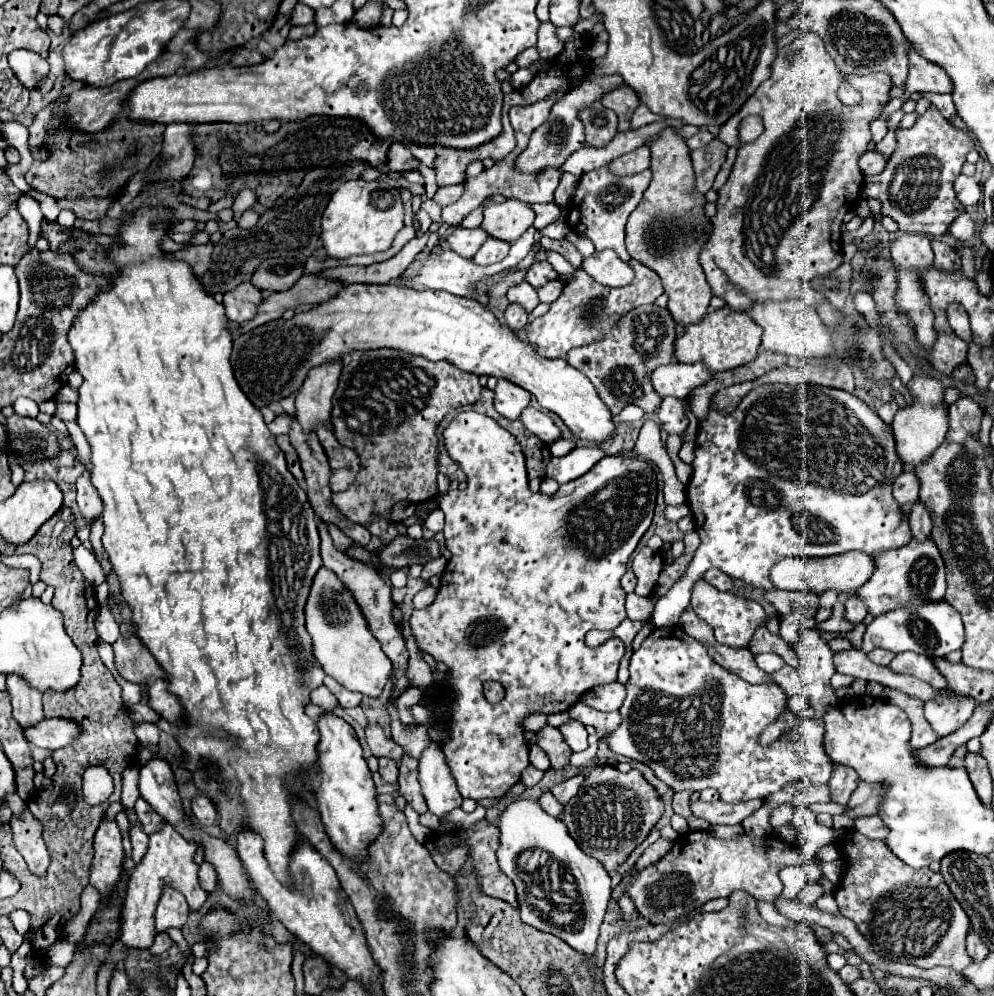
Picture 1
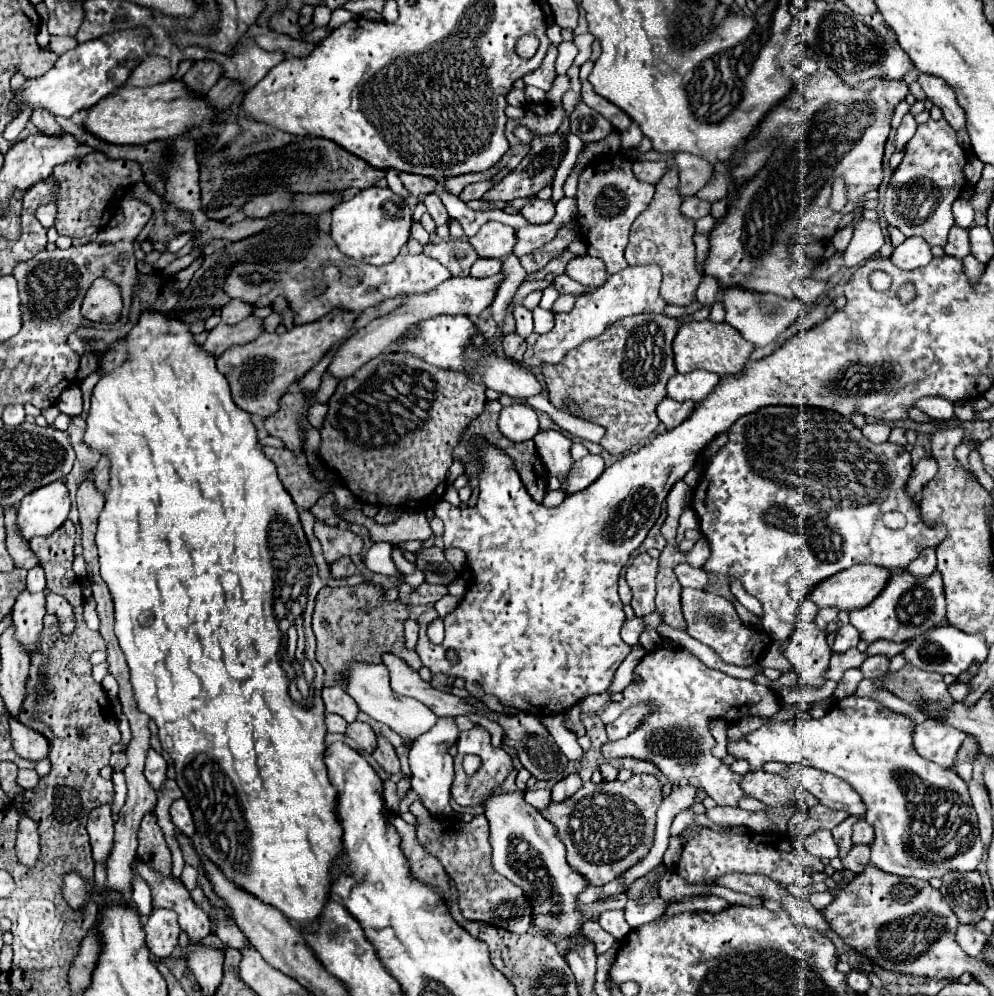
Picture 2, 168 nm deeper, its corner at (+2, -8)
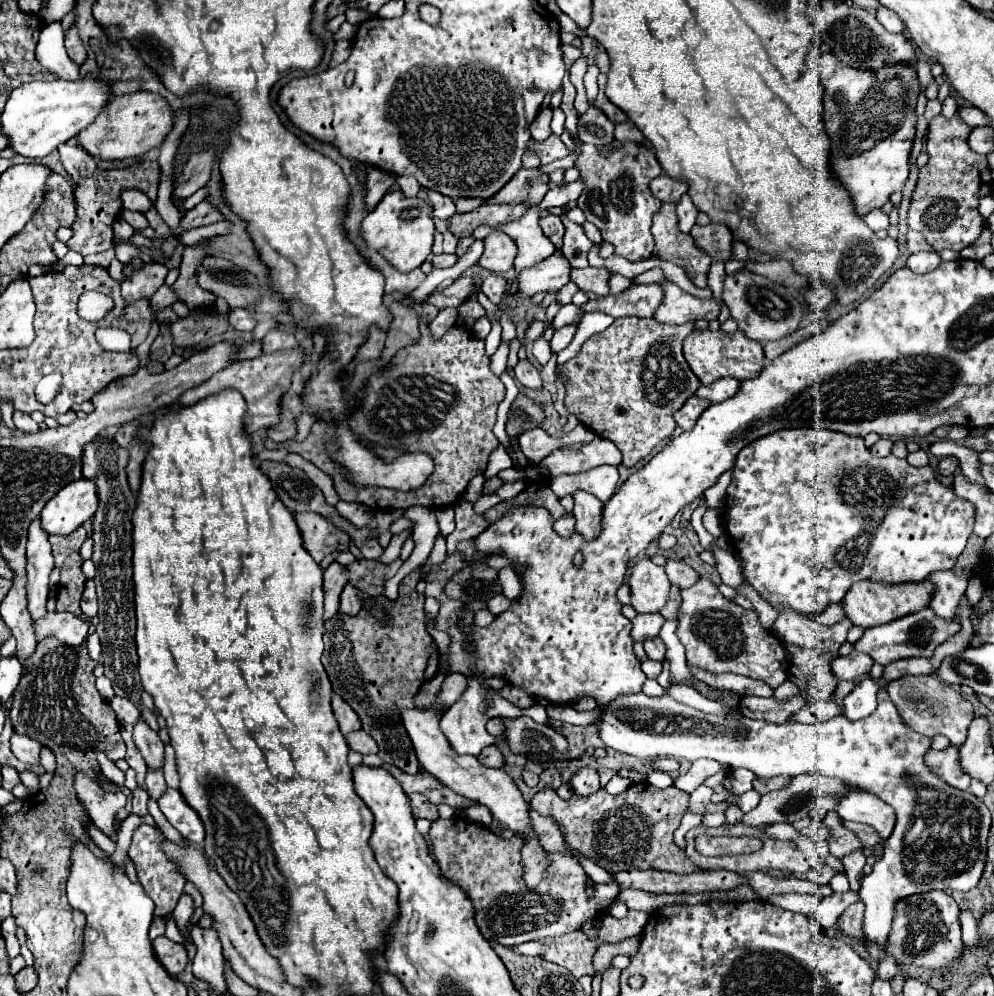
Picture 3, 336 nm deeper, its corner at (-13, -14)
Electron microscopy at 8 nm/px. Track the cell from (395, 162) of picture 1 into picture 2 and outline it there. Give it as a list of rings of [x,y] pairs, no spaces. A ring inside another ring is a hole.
[[[400,174],[402,184],[406,190],[410,190],[414,196],[426,196],[430,192],[436,192],[436,180],[426,178],[426,176],[416,176],[416,174]]]

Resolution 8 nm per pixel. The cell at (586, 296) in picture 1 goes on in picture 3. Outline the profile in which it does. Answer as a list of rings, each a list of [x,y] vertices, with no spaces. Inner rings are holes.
[[[671,280],[659,282],[663,290],[663,300],[657,306],[653,318],[657,322],[669,322],[669,324],[685,324],[689,320],[715,320],[719,316],[717,302],[711,300],[699,300],[687,292],[683,292],[677,284]]]

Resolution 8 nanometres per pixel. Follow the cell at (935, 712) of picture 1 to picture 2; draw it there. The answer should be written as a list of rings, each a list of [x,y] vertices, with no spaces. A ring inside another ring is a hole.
[[[928,718],[914,732],[914,748],[922,758],[940,764],[944,770],[952,770],[964,738],[962,730]]]

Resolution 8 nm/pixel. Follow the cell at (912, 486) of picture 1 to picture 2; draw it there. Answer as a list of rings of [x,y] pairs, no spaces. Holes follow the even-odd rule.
[[[932,456],[922,458],[922,460],[916,464],[916,468],[914,468],[914,472],[912,472],[910,480],[908,480],[908,490],[910,490],[910,494],[916,496],[916,494],[924,488],[924,484],[936,476],[936,472],[938,472],[936,460],[934,460]]]

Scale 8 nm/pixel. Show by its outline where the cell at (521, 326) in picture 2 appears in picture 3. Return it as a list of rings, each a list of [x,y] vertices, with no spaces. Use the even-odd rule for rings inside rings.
[[[541,336],[539,340],[535,340],[535,344],[533,344],[533,356],[539,360],[539,364],[547,364],[547,360],[551,356],[551,346],[545,340],[545,336]]]

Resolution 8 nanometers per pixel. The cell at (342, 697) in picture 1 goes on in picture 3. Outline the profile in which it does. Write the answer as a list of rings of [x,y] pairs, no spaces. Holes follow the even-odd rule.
[[[337,694],[333,696],[333,712],[335,712],[335,718],[337,718],[339,728],[341,728],[343,734],[361,730],[361,722],[359,722],[357,712],[343,698],[339,698]]]

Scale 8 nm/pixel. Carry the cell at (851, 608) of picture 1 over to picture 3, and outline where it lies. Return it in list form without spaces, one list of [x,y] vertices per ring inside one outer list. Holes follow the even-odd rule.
[[[853,650],[849,656],[839,656],[831,662],[831,670],[837,676],[837,680],[855,680],[863,674],[867,674],[873,666],[873,658]]]

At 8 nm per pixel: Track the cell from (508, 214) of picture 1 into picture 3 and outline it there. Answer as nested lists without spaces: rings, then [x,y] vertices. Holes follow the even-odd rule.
[[[493,232],[485,238],[485,252],[479,258],[479,266],[489,272],[503,274],[513,266],[515,256],[517,256],[515,242],[503,232]]]

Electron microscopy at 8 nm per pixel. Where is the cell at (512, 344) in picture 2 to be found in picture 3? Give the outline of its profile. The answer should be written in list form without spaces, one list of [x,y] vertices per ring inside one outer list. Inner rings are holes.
[[[527,358],[517,362],[517,366],[513,368],[513,374],[527,388],[541,388],[541,376],[539,376],[537,368]]]

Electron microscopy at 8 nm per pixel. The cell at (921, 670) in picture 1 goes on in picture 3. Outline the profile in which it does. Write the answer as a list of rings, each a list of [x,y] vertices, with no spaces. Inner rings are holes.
[[[919,674],[919,676],[905,676],[895,682],[887,684],[889,696],[893,704],[897,706],[901,718],[913,728],[919,730],[919,734],[933,738],[935,734],[943,734],[951,740],[951,744],[961,746],[967,738],[967,728],[971,720],[975,718],[971,702],[949,684],[941,682],[933,674]]]

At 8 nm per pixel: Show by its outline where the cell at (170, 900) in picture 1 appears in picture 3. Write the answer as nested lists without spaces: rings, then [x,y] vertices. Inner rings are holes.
[[[167,936],[155,938],[155,940],[153,940],[153,950],[155,950],[159,962],[163,962],[165,970],[167,970],[169,974],[179,974],[179,972],[183,972],[183,968],[185,968],[187,962],[189,962],[185,944],[177,944],[177,942],[169,940]]]

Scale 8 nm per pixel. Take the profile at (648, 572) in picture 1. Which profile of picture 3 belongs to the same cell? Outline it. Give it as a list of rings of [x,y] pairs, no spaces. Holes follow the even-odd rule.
[[[651,558],[639,560],[629,574],[631,604],[637,612],[657,614],[669,600],[671,582],[663,566],[651,562]]]

